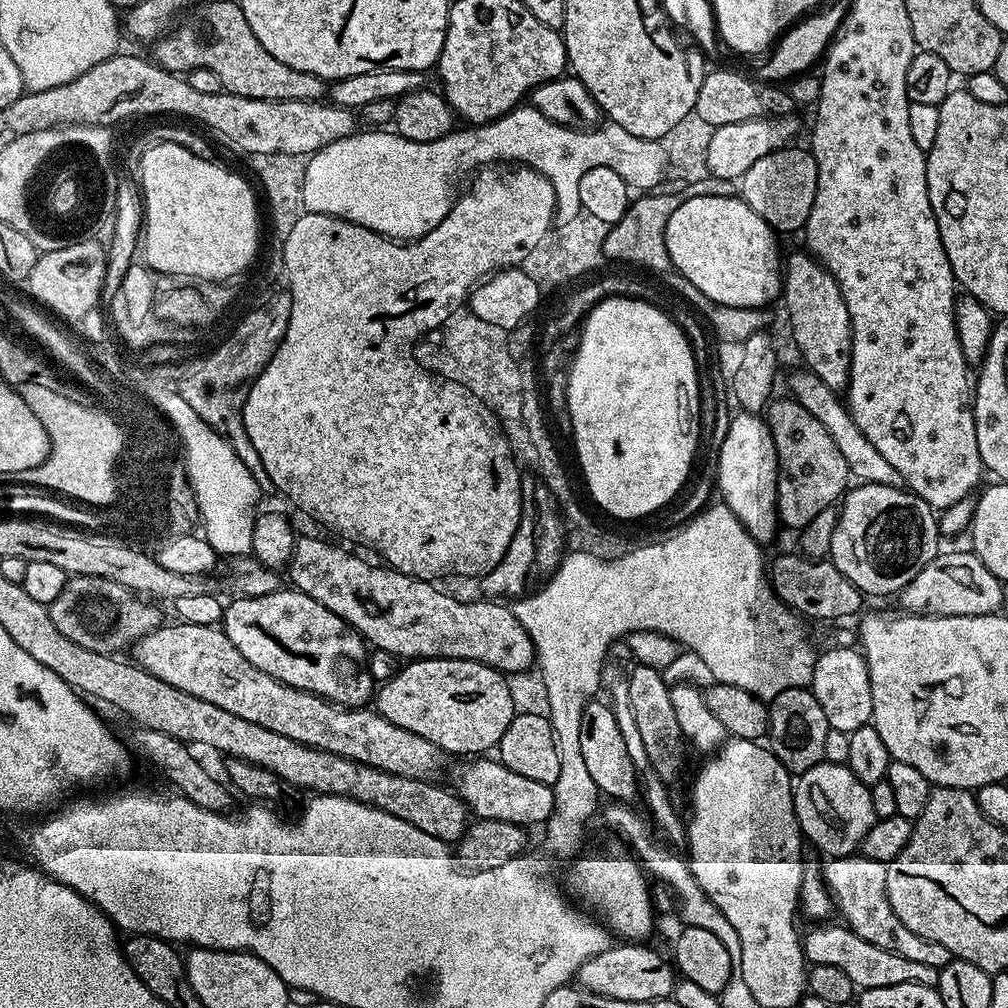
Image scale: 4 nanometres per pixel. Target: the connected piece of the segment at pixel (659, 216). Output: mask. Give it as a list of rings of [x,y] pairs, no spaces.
[[[672,190],[660,191],[637,195],[640,197],[637,200],[635,197],[629,203],[626,214],[622,214],[620,221],[611,225],[604,242],[604,255],[609,261],[621,260],[624,264],[637,264],[640,268],[649,268],[650,271],[661,272],[661,274],[669,271],[664,231],[666,222],[670,222],[670,214],[674,214],[672,208],[678,210],[676,204],[682,206],[682,203],[680,203],[680,196],[676,196]]]

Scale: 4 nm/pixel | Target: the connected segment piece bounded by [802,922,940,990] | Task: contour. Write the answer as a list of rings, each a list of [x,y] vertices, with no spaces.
[[[820,922],[802,936],[804,958],[809,965],[825,964],[836,966],[850,978],[857,989],[881,988],[882,986],[902,986],[917,984],[936,988],[940,982],[940,969],[925,966],[923,962],[914,962],[910,958],[902,958],[902,954],[894,954],[890,950],[882,950],[882,946],[874,946],[866,942],[866,938],[858,938],[843,923]]]

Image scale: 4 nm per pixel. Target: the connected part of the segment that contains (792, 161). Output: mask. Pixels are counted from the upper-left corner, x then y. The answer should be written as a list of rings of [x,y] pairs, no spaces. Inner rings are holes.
[[[785,146],[758,158],[738,181],[738,195],[747,202],[754,214],[761,216],[777,233],[799,233],[810,218],[814,194],[818,190],[818,166],[811,151]]]

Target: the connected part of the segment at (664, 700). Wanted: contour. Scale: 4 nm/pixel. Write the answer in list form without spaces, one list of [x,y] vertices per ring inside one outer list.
[[[644,664],[635,665],[634,668],[629,671],[628,689],[637,729],[656,776],[667,786],[673,786],[684,772],[688,744],[675,717],[671,687],[663,680],[659,669]]]

